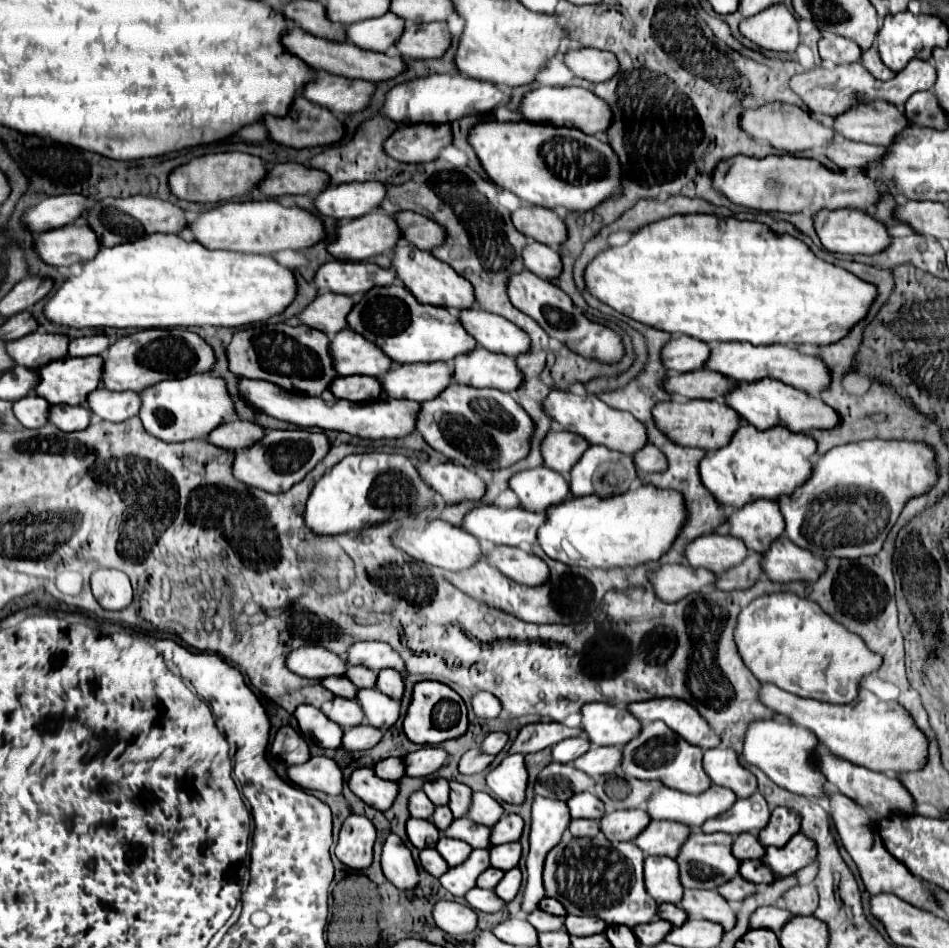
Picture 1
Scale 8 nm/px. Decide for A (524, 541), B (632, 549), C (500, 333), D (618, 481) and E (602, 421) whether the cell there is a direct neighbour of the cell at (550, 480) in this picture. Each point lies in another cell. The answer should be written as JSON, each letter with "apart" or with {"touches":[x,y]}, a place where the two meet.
{"A":{"touches":[531,510]},"B":{"touches":[557,502]},"C":"apart","D":{"touches":[568,485]},"E":"apart"}

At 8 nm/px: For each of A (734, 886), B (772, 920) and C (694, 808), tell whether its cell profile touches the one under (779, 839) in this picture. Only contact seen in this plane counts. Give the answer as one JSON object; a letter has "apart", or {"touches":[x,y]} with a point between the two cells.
{"A":"apart","B":"apart","C":"apart"}

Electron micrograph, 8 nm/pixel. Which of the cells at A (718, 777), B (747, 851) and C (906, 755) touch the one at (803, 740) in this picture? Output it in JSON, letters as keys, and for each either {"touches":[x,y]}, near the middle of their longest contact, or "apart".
{"A":{"touches":[742,761]},"B":"apart","C":{"touches":[806,728]}}

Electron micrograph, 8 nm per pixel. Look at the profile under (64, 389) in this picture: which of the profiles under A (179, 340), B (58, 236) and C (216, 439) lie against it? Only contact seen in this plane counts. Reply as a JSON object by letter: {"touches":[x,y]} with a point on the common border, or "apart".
{"A":{"touches":[101,370]},"B":"apart","C":"apart"}

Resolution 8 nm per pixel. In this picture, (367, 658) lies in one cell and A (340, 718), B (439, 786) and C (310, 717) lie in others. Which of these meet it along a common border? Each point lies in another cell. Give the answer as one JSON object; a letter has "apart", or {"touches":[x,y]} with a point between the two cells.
{"A":"apart","B":"apart","C":"apart"}

